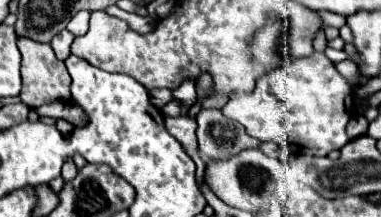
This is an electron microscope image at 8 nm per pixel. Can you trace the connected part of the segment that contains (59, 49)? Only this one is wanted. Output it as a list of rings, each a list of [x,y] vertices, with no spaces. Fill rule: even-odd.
[[[62,31],[62,33],[58,33],[54,39],[52,39],[52,49],[54,49],[54,53],[56,53],[56,57],[58,59],[68,59],[68,55],[70,55],[70,45],[72,45],[72,41],[74,41],[74,35],[70,33],[70,31]]]

